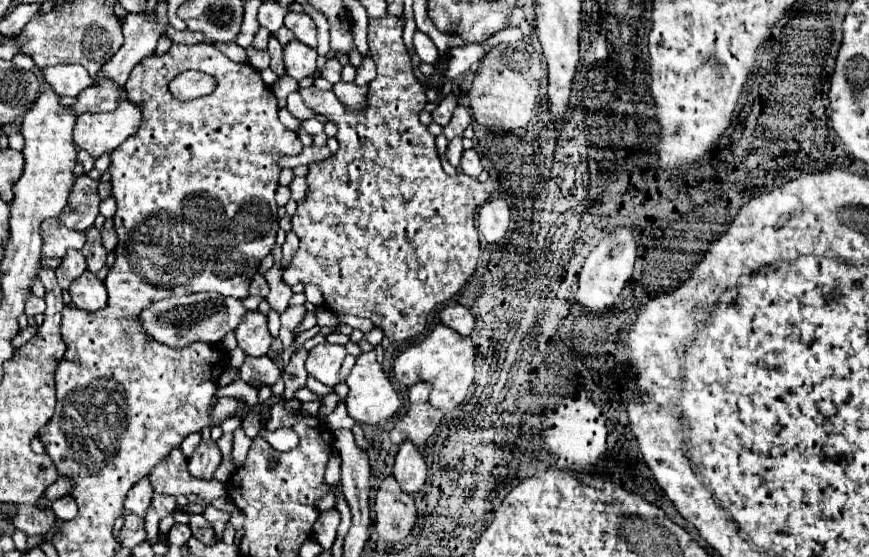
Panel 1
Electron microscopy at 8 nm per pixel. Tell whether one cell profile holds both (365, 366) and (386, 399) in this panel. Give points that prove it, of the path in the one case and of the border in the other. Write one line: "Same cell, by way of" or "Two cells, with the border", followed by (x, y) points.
Same cell, by way of (373, 383)

